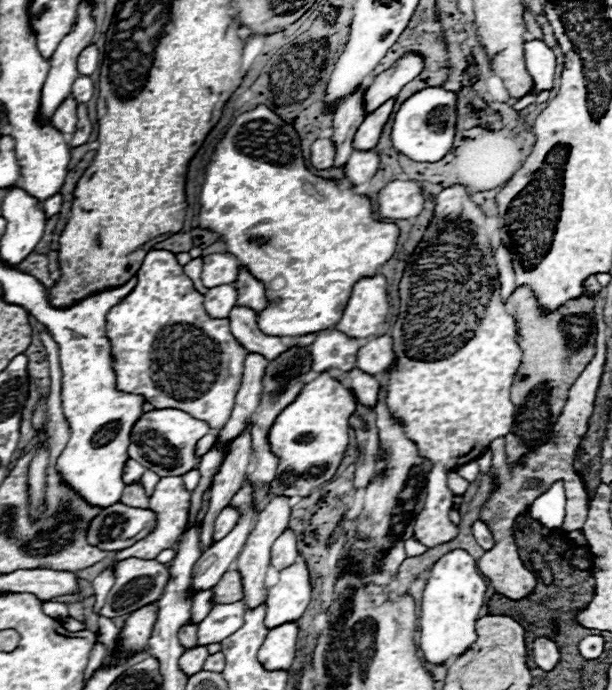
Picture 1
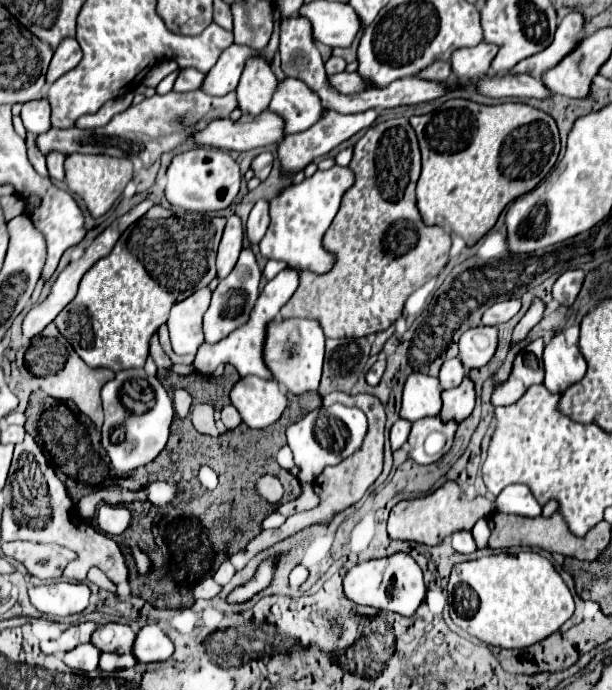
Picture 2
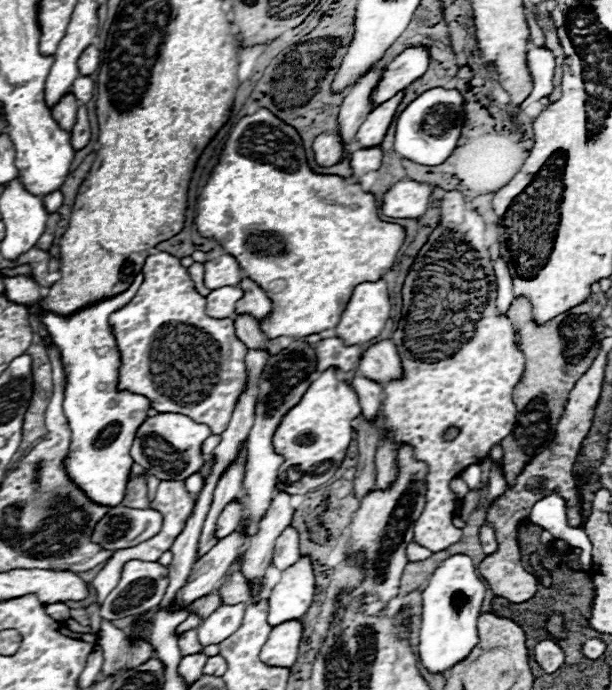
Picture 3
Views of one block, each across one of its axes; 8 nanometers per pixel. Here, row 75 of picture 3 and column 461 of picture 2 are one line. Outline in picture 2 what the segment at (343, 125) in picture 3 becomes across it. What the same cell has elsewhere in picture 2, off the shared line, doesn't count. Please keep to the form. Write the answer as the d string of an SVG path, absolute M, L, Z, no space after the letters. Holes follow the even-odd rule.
M458 358L446 360L440 368L440 386L444 390L450 390L450 388L460 386L462 380L464 380L464 368L462 368L460 360Z

